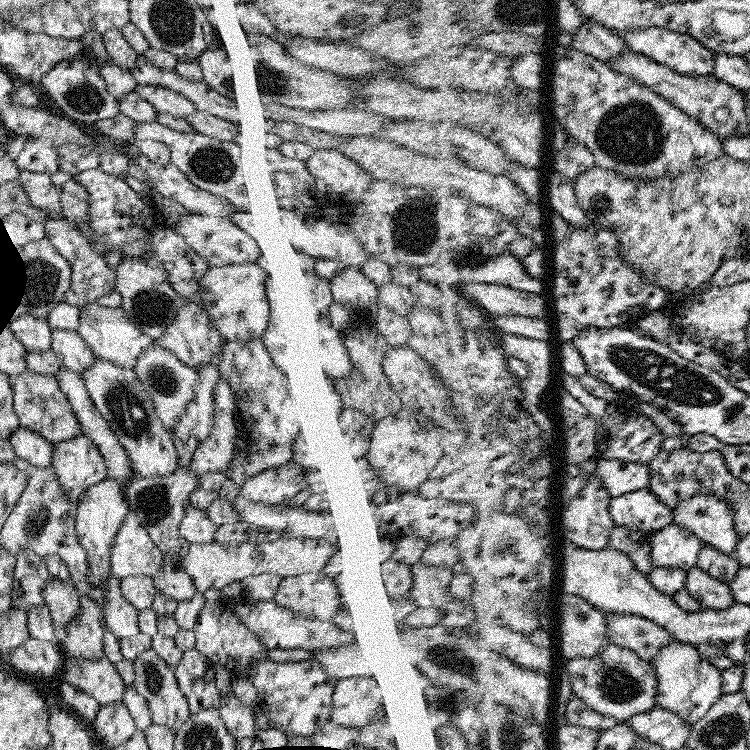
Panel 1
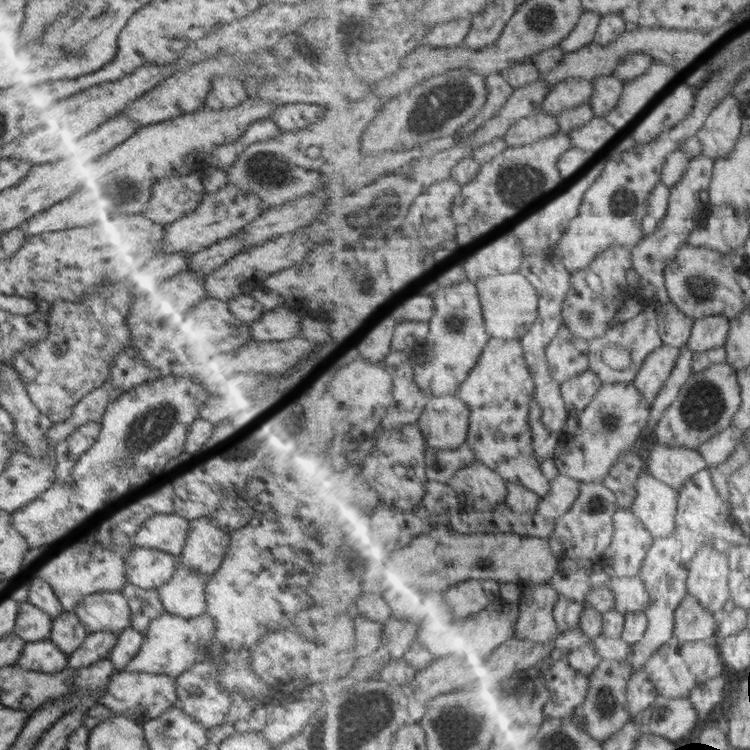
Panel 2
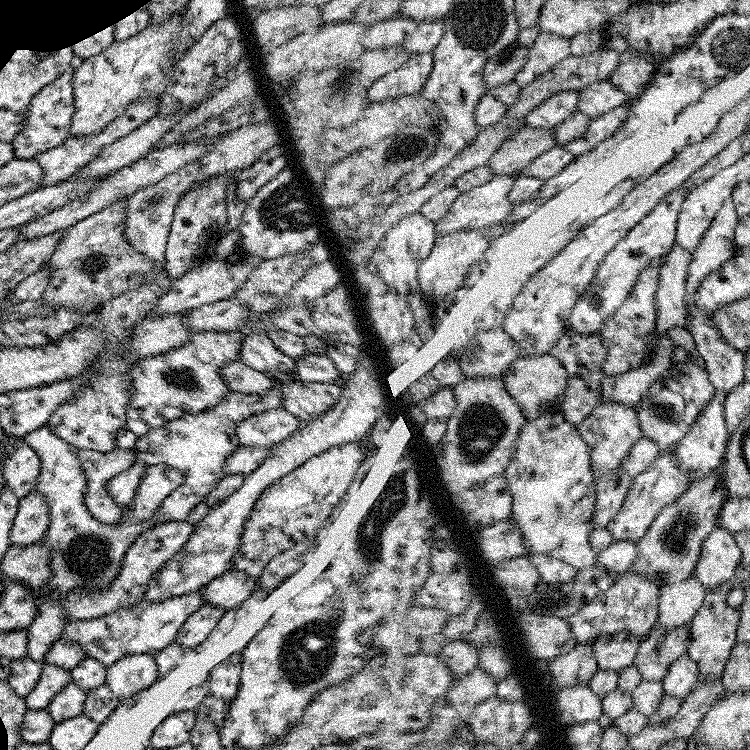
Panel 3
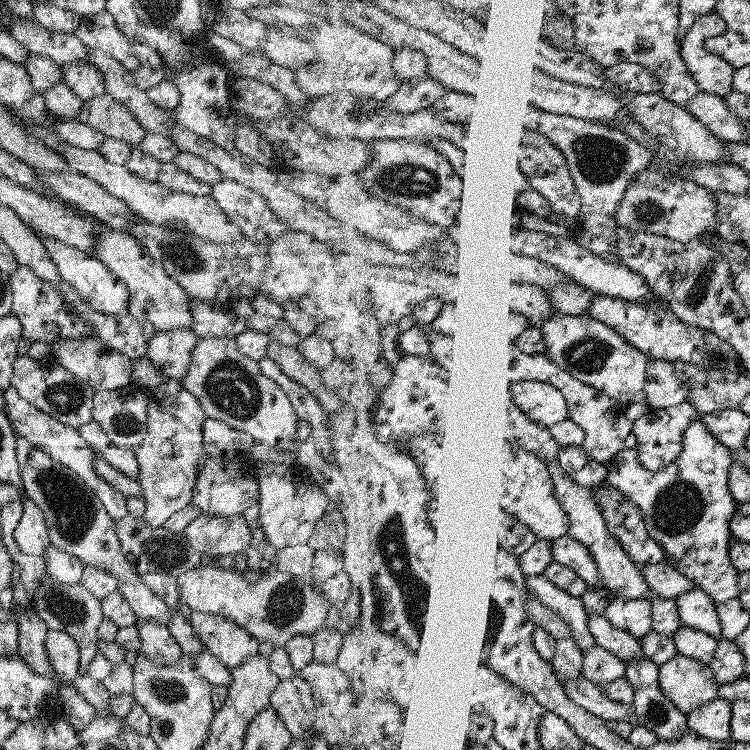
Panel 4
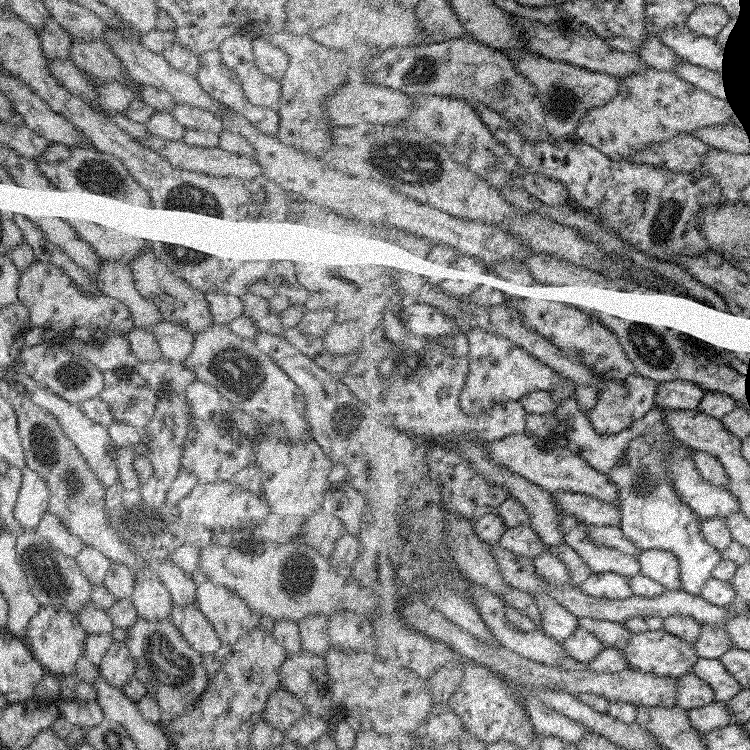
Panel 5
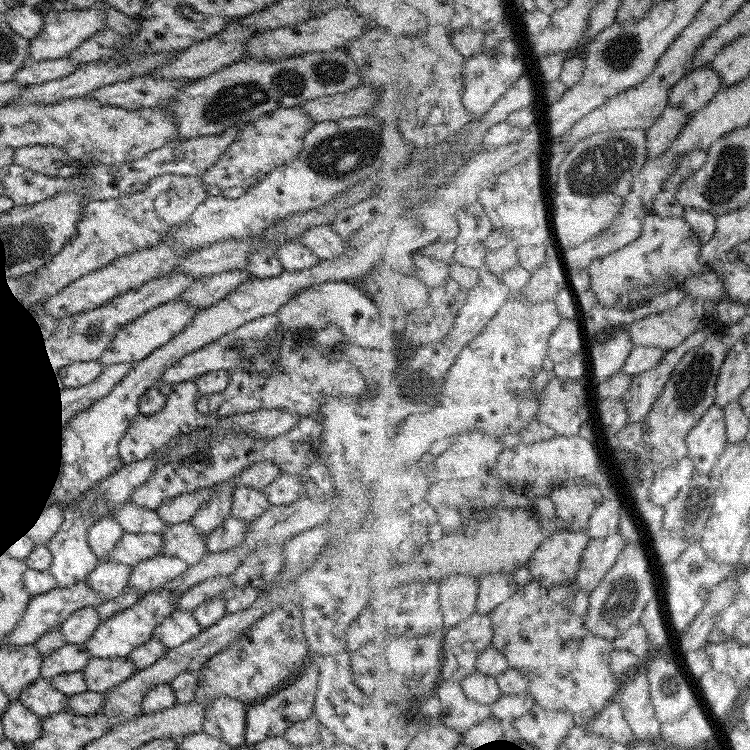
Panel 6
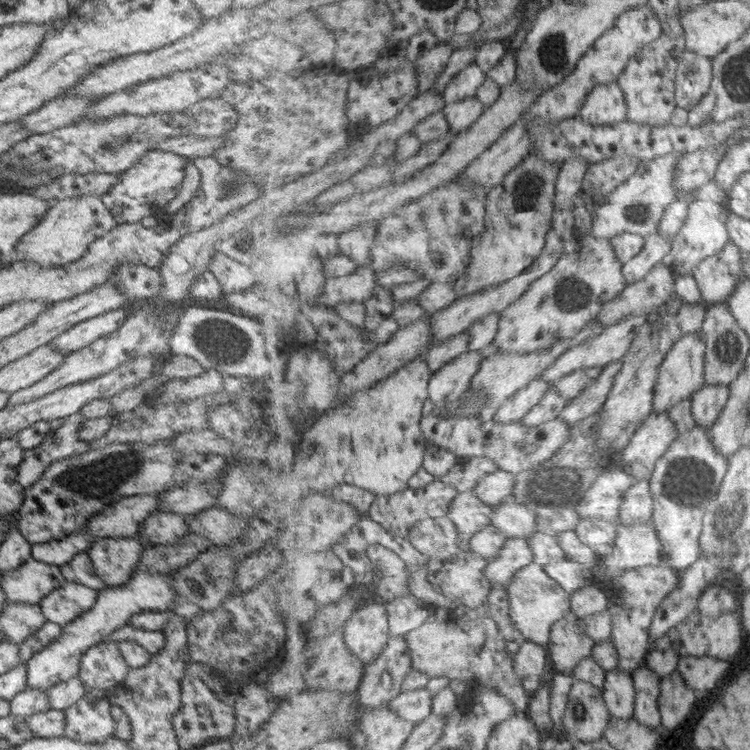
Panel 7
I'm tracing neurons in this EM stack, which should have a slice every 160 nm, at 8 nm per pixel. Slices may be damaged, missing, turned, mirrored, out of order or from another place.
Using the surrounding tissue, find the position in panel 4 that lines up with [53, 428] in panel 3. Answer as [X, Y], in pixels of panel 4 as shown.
[710, 383]

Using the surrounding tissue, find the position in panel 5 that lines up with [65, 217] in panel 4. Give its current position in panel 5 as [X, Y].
[78, 175]

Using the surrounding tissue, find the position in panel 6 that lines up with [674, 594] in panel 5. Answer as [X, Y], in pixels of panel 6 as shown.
[85, 577]

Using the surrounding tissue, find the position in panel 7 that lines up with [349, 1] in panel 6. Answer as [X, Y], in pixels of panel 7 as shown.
[235, 42]

